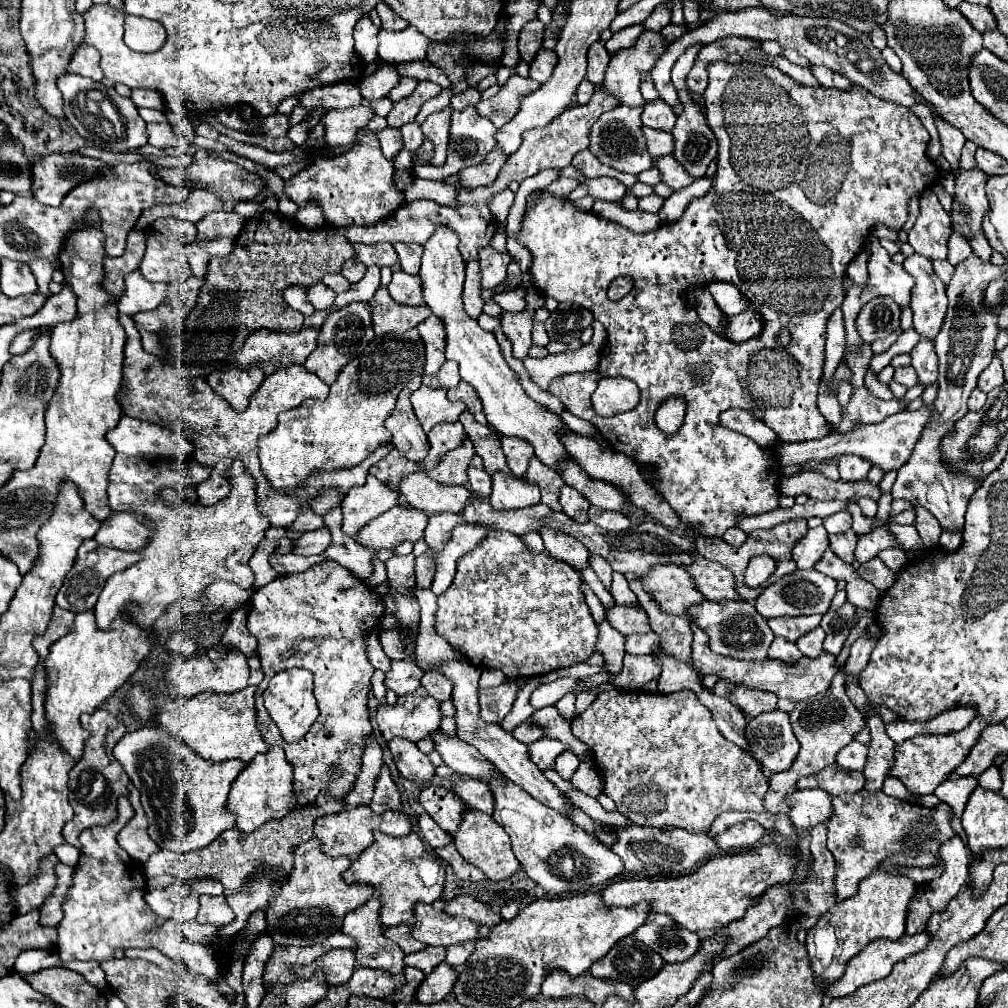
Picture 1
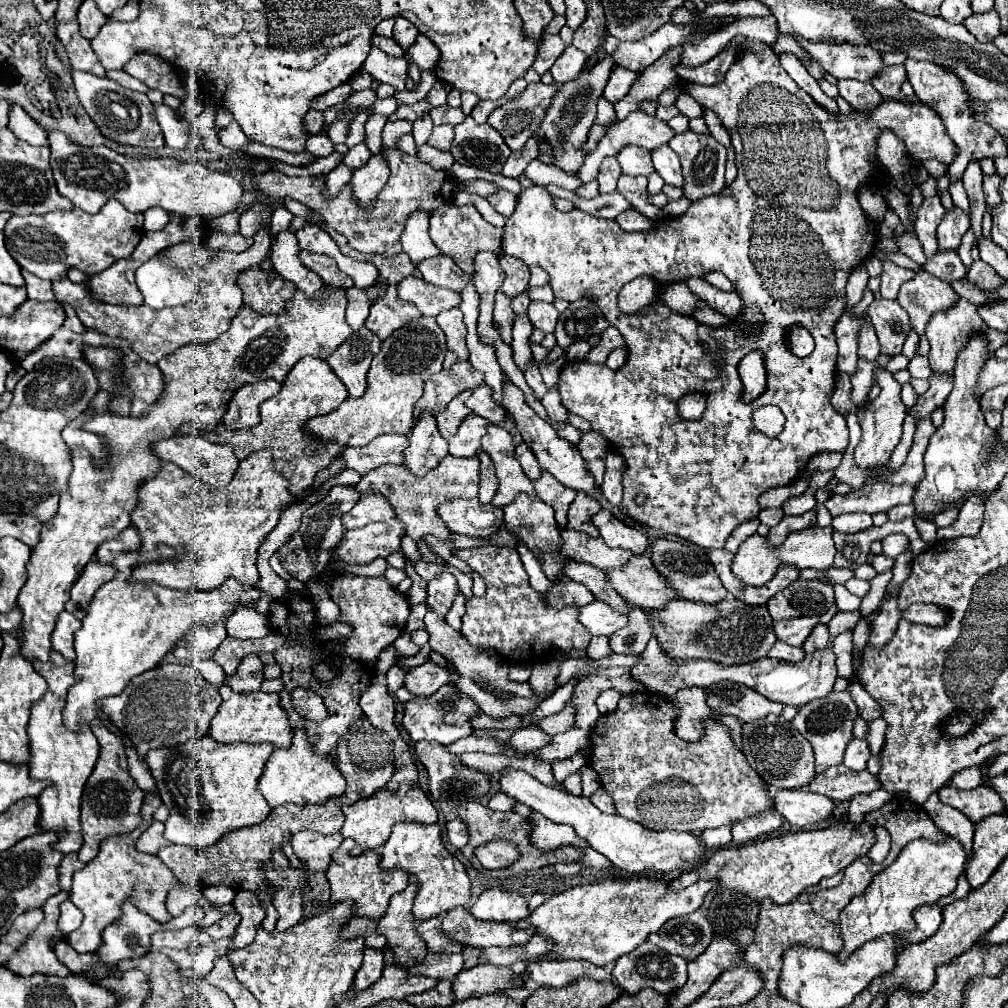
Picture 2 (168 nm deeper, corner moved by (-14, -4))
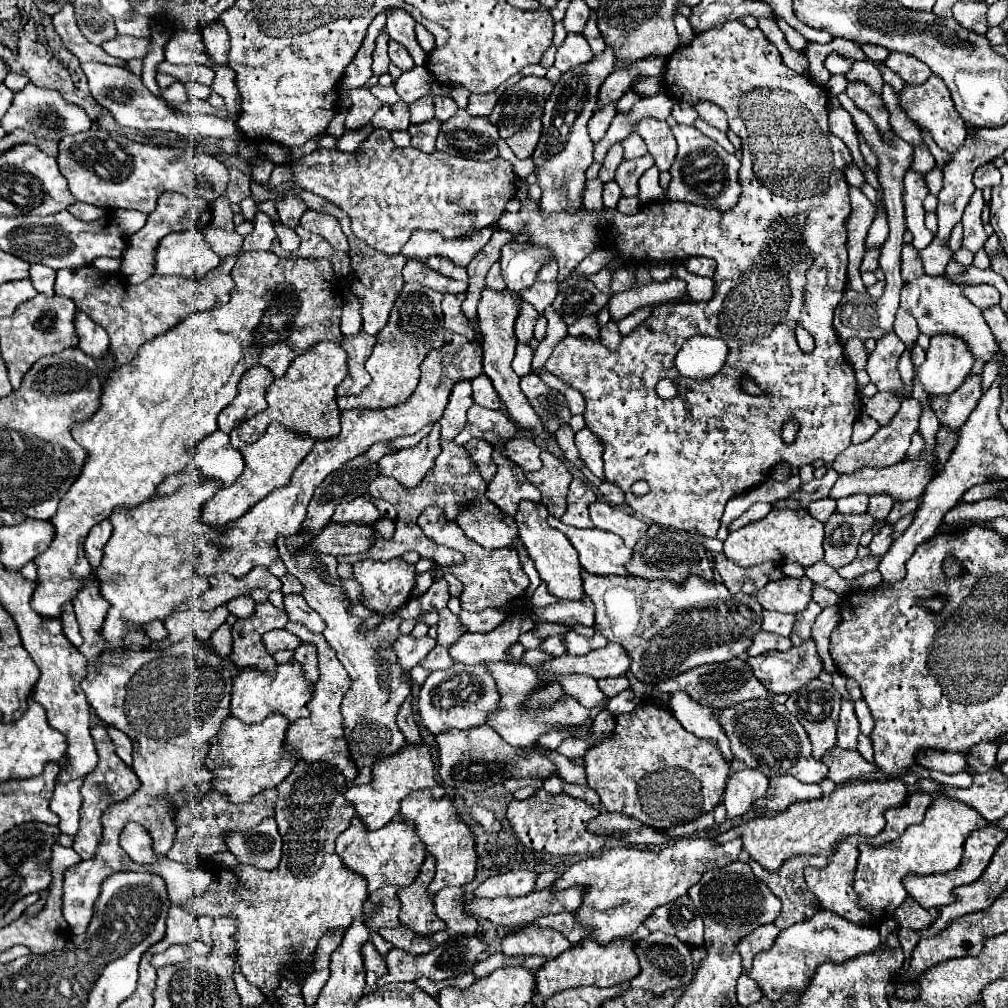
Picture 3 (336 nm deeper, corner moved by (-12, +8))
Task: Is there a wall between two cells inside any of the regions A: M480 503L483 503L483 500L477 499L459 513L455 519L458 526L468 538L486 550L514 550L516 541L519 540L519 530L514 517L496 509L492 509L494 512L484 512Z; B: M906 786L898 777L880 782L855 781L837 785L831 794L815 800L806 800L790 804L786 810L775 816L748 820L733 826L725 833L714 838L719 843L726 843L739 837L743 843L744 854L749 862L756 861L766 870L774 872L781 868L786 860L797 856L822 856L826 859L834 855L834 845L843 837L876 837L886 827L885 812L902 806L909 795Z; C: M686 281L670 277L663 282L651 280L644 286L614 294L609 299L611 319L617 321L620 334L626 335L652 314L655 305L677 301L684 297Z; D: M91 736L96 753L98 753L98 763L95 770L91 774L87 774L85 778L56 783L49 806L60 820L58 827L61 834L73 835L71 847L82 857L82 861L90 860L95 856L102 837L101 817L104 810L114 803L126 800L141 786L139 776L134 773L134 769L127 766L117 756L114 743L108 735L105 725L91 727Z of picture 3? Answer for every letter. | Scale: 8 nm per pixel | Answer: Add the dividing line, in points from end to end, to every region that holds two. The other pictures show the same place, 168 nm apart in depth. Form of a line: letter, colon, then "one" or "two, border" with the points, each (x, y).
A: one
B: one
C: two, border (654, 305), (643, 305), (616, 320)
D: two, border (85, 778), (80, 789), (82, 802), (78, 811), (78, 829), (74, 835)

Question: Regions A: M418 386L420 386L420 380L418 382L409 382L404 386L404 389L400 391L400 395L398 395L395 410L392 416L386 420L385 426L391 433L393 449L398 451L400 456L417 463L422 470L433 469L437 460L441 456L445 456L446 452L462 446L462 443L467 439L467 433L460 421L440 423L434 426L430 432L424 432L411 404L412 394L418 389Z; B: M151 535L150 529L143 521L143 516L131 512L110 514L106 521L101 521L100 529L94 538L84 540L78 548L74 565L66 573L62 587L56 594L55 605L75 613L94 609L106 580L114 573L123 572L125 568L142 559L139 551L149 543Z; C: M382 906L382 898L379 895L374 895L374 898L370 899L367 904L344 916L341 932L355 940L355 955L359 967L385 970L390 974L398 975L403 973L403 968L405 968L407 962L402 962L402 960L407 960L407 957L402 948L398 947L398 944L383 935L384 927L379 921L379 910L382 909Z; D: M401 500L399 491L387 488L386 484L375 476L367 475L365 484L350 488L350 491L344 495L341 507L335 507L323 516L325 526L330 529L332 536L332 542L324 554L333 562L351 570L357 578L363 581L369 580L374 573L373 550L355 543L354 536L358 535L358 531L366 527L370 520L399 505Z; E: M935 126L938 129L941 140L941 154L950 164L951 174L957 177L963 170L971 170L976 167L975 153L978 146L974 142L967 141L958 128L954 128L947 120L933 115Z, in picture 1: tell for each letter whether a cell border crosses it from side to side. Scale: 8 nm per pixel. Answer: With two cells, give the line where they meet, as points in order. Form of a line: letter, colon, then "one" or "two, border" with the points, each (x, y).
A: two, border (427, 433), (429, 449), (424, 459), (417, 463)
B: two, border (93, 539), (106, 547), (138, 551)
C: one
D: two, border (341, 507), (341, 528), (353, 539)
E: two, border (967, 141), (959, 155), (959, 168), (961, 170)

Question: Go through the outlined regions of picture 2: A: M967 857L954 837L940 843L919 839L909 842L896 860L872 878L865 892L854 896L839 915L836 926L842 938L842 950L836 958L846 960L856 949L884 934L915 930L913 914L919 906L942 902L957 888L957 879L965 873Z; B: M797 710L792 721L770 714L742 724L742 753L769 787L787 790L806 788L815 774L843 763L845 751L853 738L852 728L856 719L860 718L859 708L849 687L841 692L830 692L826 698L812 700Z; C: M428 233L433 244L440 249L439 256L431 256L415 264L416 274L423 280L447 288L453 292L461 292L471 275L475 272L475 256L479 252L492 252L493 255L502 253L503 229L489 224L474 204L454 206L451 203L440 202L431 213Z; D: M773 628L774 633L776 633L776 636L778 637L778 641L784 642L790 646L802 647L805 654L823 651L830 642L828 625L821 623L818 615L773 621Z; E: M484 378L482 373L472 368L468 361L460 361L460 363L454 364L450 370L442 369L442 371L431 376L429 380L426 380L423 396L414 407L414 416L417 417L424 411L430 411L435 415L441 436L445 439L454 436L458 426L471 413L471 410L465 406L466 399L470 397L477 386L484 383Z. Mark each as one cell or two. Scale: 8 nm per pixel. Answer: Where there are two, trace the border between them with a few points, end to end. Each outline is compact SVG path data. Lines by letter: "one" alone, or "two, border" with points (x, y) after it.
A: one
B: two, border (792, 721), (791, 723), (812, 748), (814, 770), (816, 773)
C: two, border (441, 253), (448, 255), (470, 275)
D: two, border (820, 623), (811, 631), (801, 646)
E: two, border (471, 391), (469, 389), (460, 391), (440, 411), (434, 414)

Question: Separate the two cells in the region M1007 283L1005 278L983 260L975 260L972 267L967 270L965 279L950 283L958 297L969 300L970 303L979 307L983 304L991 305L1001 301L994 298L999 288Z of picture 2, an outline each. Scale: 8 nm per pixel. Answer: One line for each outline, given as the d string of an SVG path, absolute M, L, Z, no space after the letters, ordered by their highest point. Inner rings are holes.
M982 259L973 262L972 267L967 270L965 279L988 295L989 298L985 301L985 305L996 304L1001 301L1001 299L994 298L994 295L999 291L999 288L1007 283L1007 280L999 276L994 268L983 262Z
M962 279L955 283L950 283L950 286L954 289L954 292L958 294L958 297L969 300L970 303L979 307L987 301L989 298L987 294L981 292L974 284L968 282L967 279Z

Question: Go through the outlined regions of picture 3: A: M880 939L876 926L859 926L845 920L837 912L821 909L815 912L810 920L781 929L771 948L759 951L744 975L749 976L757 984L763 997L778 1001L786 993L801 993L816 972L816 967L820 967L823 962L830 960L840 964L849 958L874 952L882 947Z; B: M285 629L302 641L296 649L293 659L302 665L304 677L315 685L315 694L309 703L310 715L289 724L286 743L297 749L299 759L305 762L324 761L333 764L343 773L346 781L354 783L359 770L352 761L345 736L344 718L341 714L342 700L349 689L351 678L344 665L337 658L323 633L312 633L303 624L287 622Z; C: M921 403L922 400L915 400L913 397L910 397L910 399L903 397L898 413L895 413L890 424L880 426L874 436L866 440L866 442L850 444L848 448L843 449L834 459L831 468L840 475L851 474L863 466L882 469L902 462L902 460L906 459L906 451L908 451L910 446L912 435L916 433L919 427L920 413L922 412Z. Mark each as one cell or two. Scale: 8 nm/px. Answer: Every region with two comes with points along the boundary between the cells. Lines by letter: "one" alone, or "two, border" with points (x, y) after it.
A: one
B: two, border (302, 643), (309, 642), (316, 649), (318, 679), (315, 685)
C: one

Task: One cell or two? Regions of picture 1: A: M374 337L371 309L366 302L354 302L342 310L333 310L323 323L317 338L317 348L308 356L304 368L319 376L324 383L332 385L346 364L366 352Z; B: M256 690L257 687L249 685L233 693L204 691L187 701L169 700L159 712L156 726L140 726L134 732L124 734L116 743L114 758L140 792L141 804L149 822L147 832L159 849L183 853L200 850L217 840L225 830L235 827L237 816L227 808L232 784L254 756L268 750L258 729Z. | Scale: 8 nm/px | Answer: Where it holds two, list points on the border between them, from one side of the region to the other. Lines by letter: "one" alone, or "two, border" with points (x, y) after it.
A: one
B: two, border (156, 726), (161, 726), (202, 758), (212, 762), (237, 758), (246, 763)

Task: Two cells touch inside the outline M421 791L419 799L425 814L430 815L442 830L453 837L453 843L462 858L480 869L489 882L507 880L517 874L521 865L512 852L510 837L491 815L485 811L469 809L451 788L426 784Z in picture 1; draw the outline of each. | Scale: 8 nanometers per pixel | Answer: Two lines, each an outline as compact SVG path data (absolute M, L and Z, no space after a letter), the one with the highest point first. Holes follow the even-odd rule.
M426 784L421 791L419 799L425 814L430 815L442 830L455 837L463 812L468 811L469 806L451 788Z
M468 809L463 812L461 825L456 836L453 837L453 843L462 858L480 869L489 882L507 880L521 869L518 859L512 852L510 837L506 835L504 828L485 811Z

